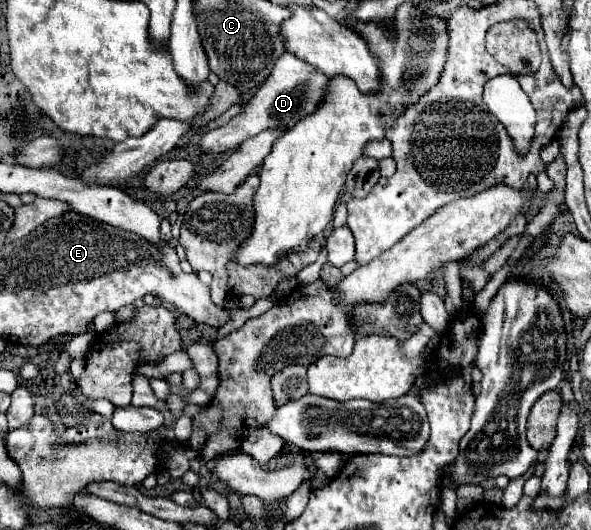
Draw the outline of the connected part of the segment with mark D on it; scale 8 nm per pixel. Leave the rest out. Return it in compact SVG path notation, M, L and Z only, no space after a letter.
M284 52L276 60L266 82L260 86L256 96L252 96L248 100L248 104L242 108L242 112L236 114L232 120L228 120L224 126L210 130L202 136L202 152L230 154L246 138L252 138L252 136L260 134L262 130L270 130L270 128L290 130L292 126L298 124L298 120L302 120L302 116L308 116L310 112L314 112L314 108L318 108L318 104L324 100L324 96L328 92L328 82L330 82L330 78L326 74L316 72L314 66L298 60L298 56Z

